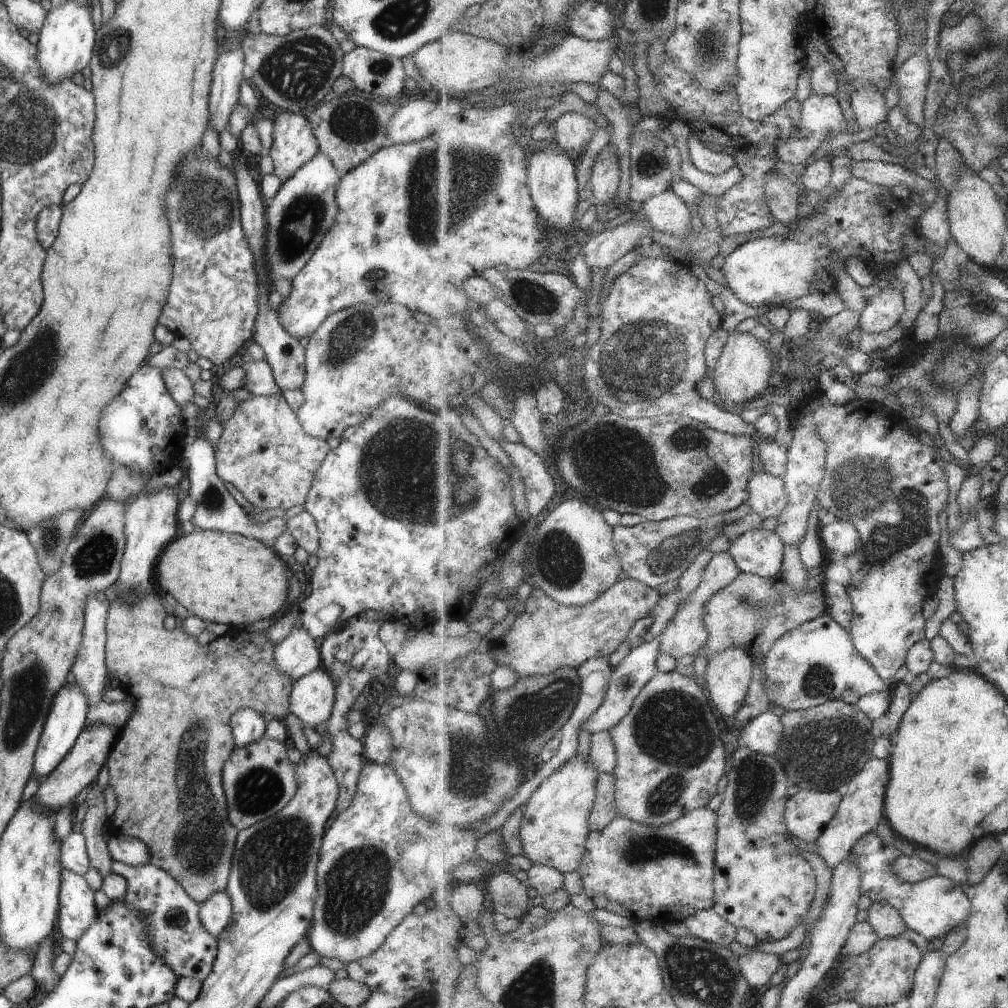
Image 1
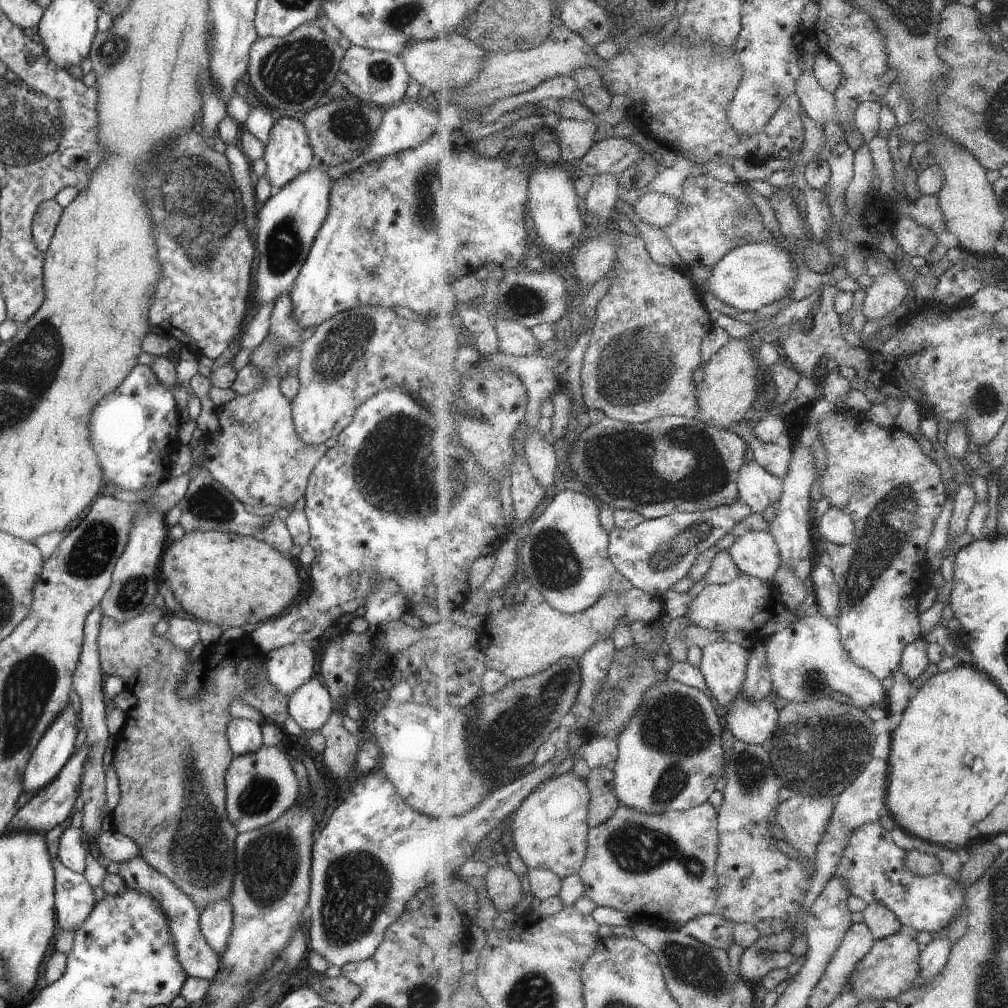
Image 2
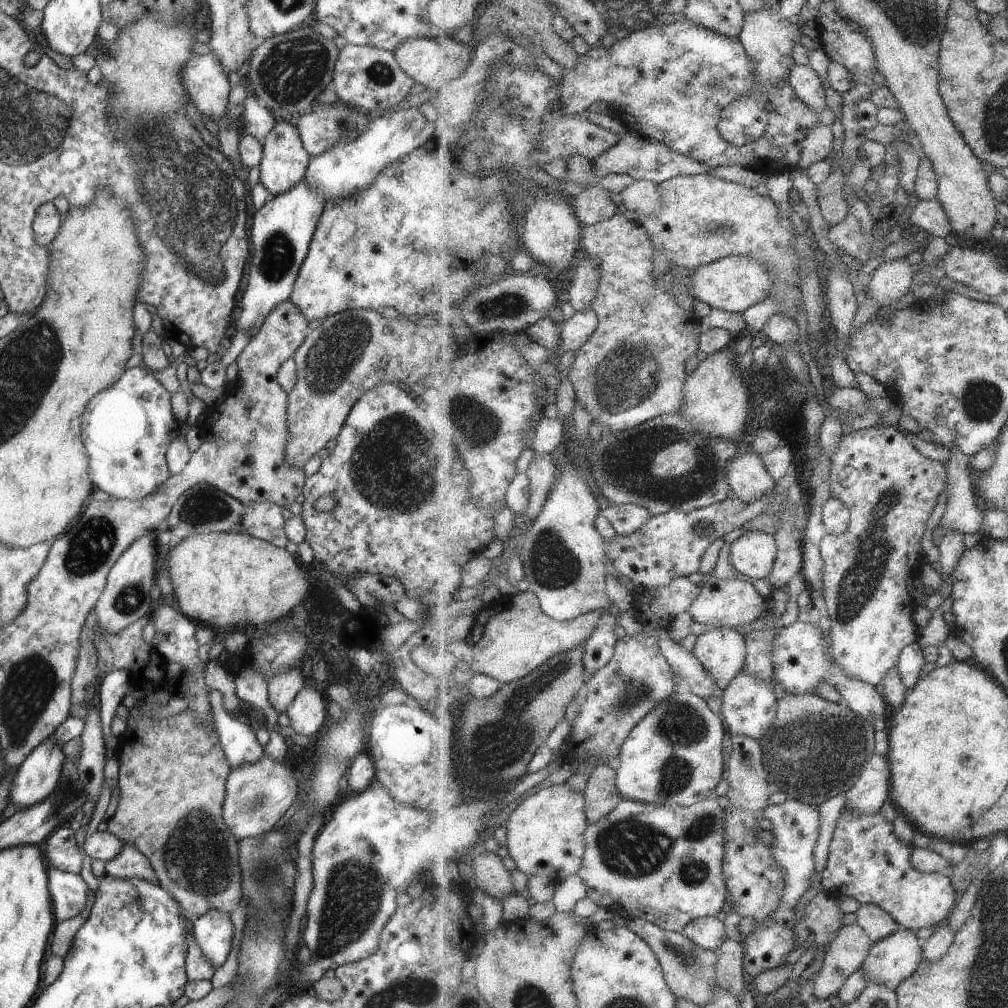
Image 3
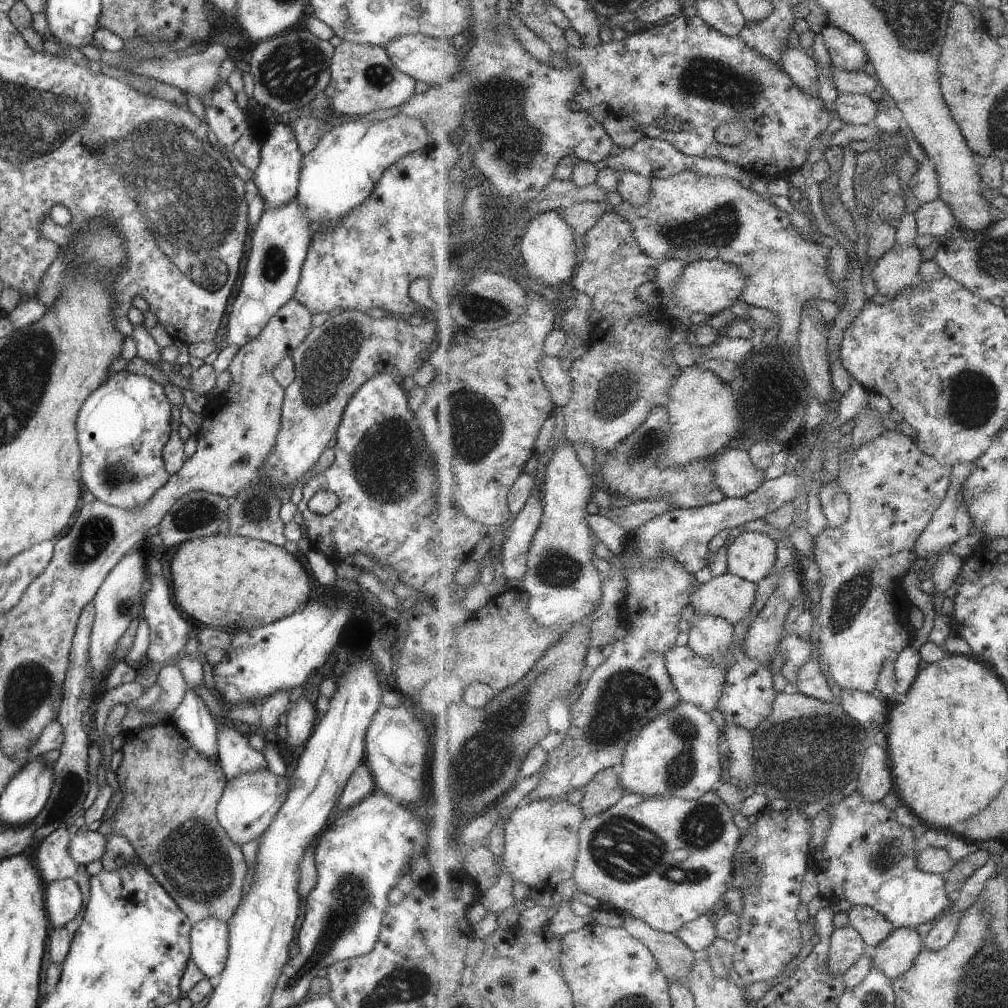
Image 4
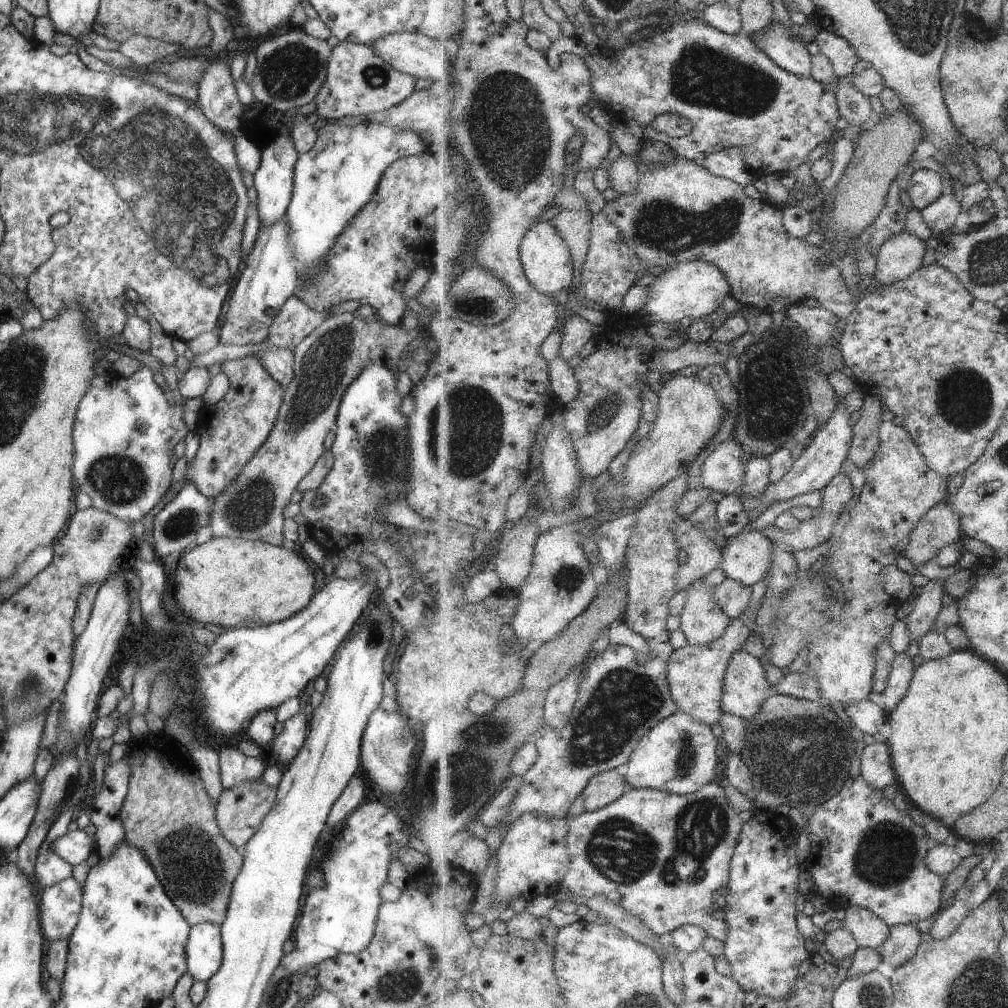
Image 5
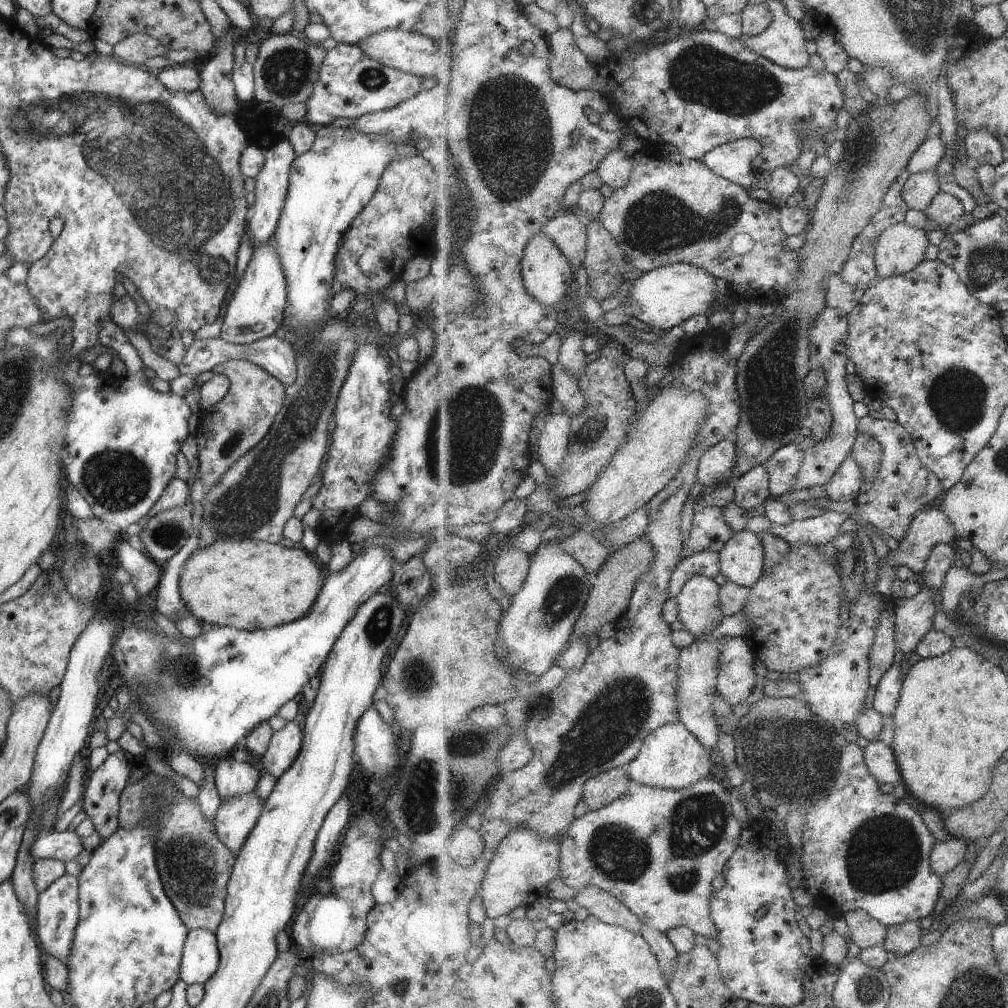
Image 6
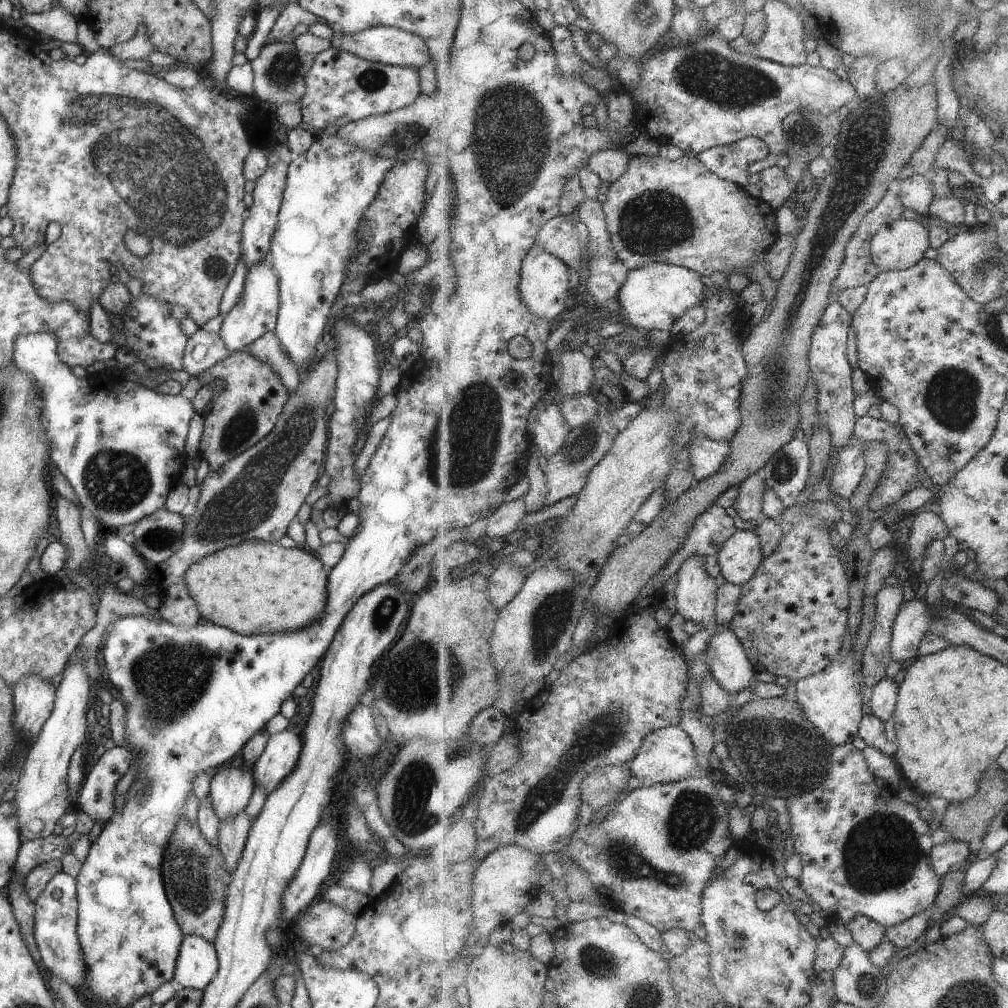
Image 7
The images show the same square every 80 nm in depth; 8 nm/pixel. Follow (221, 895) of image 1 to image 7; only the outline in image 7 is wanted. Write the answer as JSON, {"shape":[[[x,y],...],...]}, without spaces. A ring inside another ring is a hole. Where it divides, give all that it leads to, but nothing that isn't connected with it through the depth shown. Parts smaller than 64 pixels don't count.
{"shape":[[[185,936],[177,950],[171,982],[178,988],[202,991],[213,979],[217,968],[213,944],[205,942],[201,936]]]}

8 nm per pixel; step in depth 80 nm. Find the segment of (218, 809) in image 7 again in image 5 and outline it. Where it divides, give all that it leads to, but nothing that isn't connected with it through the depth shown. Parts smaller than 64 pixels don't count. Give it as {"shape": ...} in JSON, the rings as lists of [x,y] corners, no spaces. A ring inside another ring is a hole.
{"shape":[[[217,747],[219,780],[222,790],[229,790],[241,782],[259,780],[266,765],[263,757],[248,758],[237,747]]]}

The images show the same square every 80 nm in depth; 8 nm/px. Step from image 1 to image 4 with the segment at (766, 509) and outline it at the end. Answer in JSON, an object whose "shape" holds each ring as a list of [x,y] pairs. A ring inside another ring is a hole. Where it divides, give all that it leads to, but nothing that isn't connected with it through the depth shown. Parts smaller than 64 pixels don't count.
{"shape":[[[732,444],[712,459],[715,462],[715,484],[726,498],[743,498],[765,482],[765,476],[751,462],[748,452]]]}

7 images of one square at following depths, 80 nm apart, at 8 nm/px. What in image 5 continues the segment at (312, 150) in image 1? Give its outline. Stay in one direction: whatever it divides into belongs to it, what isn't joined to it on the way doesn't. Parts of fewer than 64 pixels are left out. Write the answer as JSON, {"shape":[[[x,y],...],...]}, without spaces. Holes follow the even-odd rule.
{"shape":[[[287,134],[275,136],[265,148],[260,149],[260,164],[253,173],[253,188],[257,192],[257,203],[255,212],[259,218],[259,230],[263,226],[273,226],[279,218],[284,216],[285,210],[291,199],[291,188],[293,179],[293,166],[297,160],[297,152]]]}

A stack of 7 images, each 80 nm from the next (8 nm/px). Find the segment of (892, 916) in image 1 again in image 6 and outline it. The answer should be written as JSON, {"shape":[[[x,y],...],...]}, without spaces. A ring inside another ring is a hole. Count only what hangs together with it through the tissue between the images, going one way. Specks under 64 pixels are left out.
{"shape":[[[865,910],[849,912],[844,918],[850,931],[850,938],[861,950],[885,944],[888,928]]]}

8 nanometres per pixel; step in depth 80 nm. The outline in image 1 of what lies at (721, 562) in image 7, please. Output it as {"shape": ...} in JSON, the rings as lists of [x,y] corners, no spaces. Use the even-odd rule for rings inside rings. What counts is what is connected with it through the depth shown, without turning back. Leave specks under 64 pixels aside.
{"shape":[[[763,528],[747,531],[735,539],[728,552],[741,573],[775,578],[780,576],[784,548],[775,531]]]}

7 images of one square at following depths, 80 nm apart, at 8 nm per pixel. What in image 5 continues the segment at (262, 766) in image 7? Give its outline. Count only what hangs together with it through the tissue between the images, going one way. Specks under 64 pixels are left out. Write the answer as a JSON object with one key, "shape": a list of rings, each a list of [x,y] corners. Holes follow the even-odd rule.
{"shape":[[[301,712],[293,714],[283,722],[283,728],[277,736],[271,740],[270,751],[263,755],[266,761],[266,755],[275,755],[278,768],[289,764],[301,749],[307,735],[307,720]]]}

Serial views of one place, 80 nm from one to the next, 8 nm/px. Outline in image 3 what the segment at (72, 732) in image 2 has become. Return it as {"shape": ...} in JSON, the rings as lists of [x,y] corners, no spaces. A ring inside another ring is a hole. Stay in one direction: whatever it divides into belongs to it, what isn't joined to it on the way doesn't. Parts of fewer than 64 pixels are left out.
{"shape":[[[50,737],[43,739],[18,766],[8,790],[8,801],[17,809],[32,807],[36,802],[41,802],[51,791],[56,788],[62,764],[66,756],[61,751],[61,742],[56,742]]]}

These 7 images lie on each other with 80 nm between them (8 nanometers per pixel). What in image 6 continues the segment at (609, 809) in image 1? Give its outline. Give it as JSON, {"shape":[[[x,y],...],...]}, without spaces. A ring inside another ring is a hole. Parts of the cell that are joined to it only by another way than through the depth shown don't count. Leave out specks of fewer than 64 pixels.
{"shape":[[[626,767],[601,772],[584,785],[584,802],[590,811],[599,811],[613,805],[619,798],[629,794],[632,779]]]}

